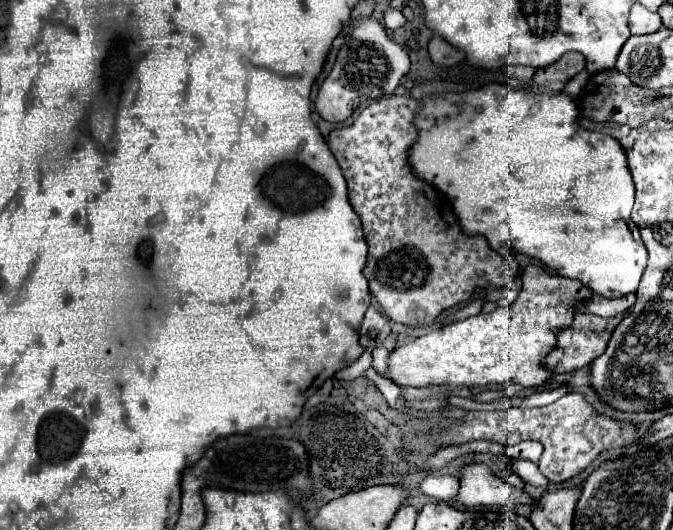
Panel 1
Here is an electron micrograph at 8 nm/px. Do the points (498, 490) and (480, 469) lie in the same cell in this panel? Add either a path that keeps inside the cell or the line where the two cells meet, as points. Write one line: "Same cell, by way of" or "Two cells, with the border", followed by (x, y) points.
Same cell, by way of (489, 491)

